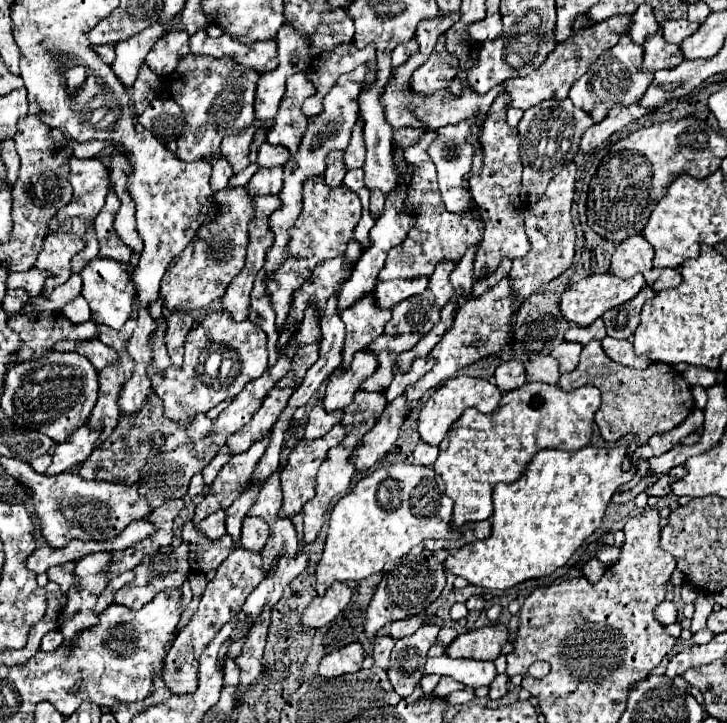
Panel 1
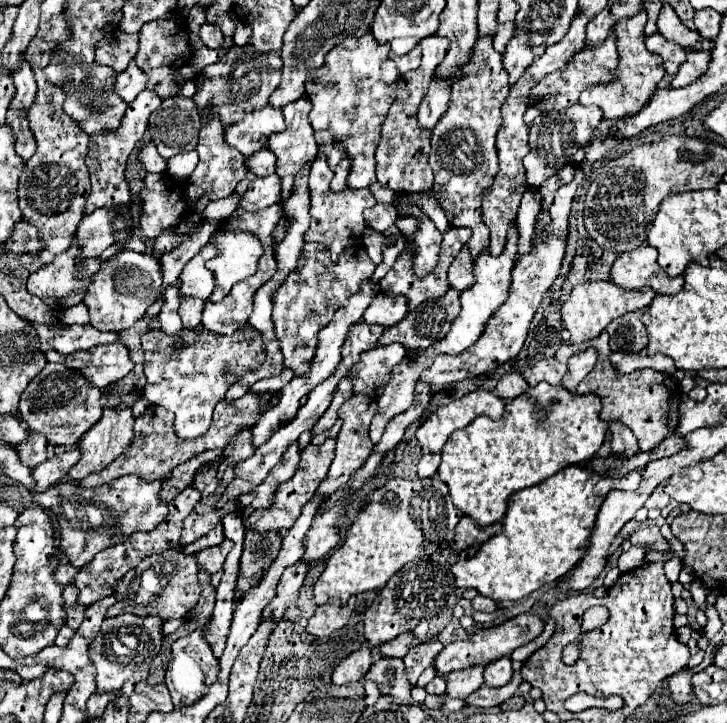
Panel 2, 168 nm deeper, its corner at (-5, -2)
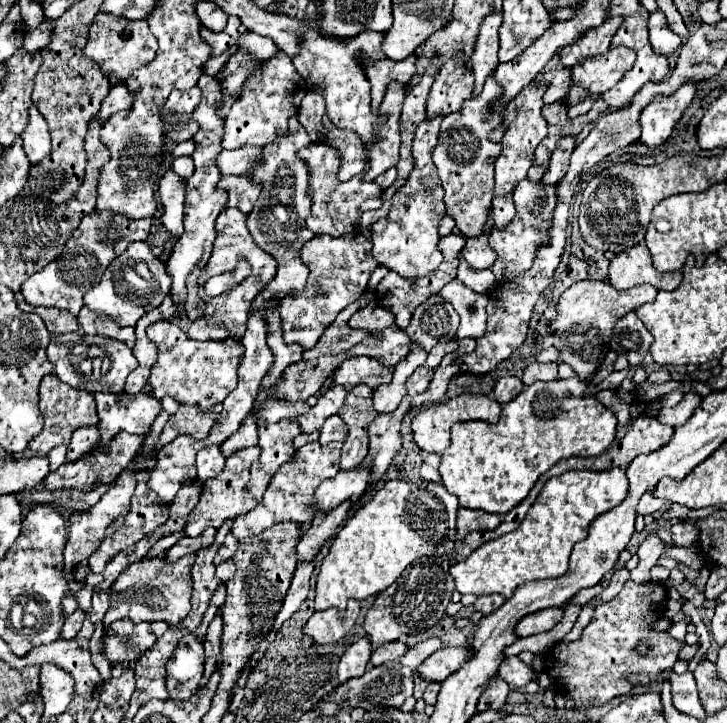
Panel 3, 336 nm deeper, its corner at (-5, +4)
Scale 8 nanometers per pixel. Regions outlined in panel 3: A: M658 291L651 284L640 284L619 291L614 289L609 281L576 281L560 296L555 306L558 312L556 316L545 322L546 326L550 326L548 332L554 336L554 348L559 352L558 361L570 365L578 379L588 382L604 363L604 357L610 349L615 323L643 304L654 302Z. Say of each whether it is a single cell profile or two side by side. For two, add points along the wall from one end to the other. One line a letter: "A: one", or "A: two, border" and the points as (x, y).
A: one

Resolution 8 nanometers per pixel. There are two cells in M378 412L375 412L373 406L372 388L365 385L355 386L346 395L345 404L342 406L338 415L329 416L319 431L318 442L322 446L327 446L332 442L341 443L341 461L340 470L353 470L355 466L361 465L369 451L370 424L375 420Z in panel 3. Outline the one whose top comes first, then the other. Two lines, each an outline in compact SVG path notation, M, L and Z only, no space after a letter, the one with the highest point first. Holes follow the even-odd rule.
M355 386L347 393L345 404L338 415L348 429L347 439L341 443L340 470L353 470L368 455L368 429L378 415L373 406L372 388Z
M339 415L329 416L319 431L318 442L327 446L332 442L343 443L347 439L348 429Z

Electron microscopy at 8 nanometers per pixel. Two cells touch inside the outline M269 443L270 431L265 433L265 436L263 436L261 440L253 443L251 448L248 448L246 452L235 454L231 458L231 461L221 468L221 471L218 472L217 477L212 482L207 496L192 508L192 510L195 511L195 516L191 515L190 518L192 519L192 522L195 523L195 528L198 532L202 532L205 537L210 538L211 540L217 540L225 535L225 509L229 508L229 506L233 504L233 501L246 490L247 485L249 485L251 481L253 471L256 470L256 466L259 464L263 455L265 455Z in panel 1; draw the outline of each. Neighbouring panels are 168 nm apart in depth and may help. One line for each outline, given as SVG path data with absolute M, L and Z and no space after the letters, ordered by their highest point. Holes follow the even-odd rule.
M270 431L265 433L261 440L253 443L246 452L235 454L231 461L221 468L207 496L192 508L195 511L195 516L190 516L192 522L197 524L213 512L229 508L233 504L249 485L253 471L265 455L269 443Z
M225 509L218 510L218 512L210 514L205 520L201 520L201 522L195 524L195 528L198 532L202 532L205 537L211 540L217 540L226 533L225 519Z

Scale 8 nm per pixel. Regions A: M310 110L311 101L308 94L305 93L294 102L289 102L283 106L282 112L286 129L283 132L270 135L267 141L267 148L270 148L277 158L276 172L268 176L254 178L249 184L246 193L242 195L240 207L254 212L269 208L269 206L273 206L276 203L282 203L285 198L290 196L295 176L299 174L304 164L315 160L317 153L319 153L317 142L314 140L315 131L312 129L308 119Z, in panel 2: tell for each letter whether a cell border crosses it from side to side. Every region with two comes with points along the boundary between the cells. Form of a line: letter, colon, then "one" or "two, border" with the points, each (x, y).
A: two, border (275, 172), (280, 179), (280, 199), (282, 201)

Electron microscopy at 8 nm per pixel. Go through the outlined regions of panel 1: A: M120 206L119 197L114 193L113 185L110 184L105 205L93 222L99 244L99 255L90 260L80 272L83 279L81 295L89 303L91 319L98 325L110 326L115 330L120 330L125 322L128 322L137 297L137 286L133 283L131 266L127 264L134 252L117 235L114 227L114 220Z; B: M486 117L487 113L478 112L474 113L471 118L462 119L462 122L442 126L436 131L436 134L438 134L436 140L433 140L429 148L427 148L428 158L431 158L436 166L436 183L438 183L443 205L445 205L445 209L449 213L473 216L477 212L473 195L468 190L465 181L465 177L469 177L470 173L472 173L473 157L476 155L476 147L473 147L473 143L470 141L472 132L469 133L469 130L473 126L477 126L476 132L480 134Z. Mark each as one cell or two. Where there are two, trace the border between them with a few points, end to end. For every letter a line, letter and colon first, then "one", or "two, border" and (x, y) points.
A: two, border (98, 255), (112, 258), (126, 263)
B: one

